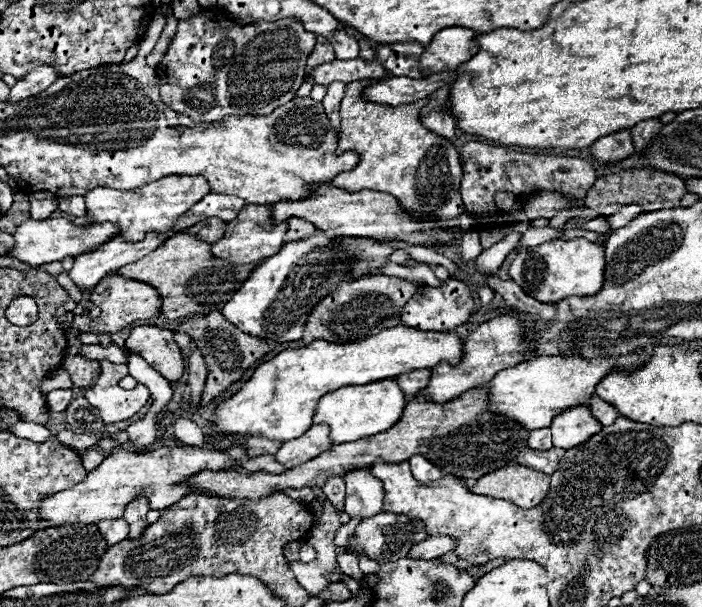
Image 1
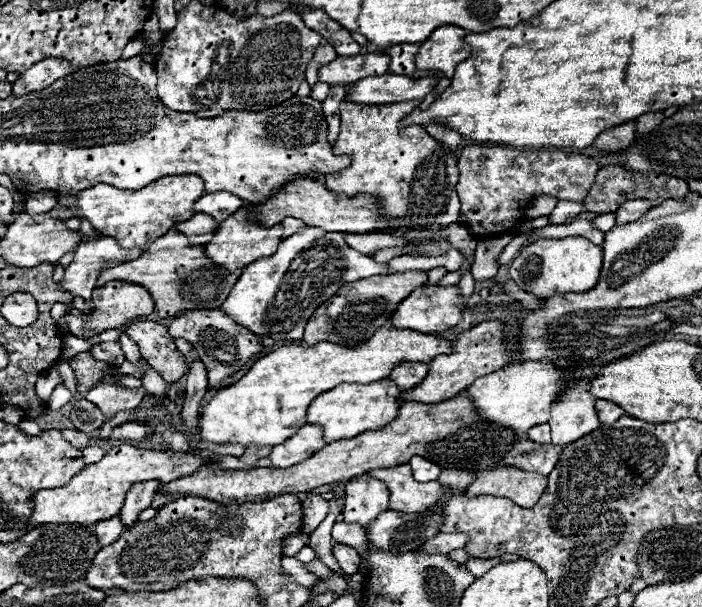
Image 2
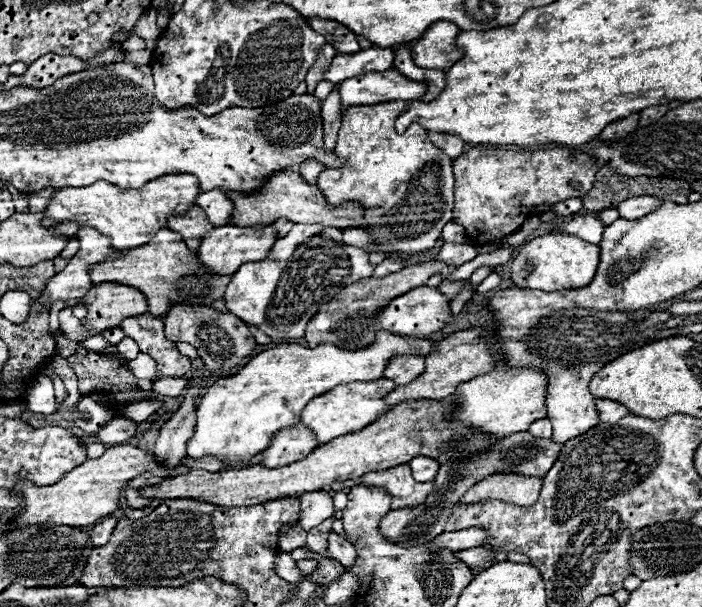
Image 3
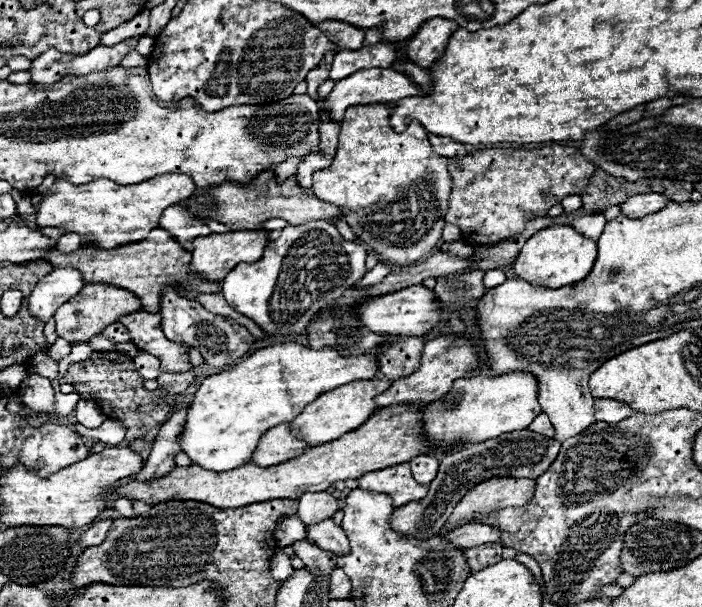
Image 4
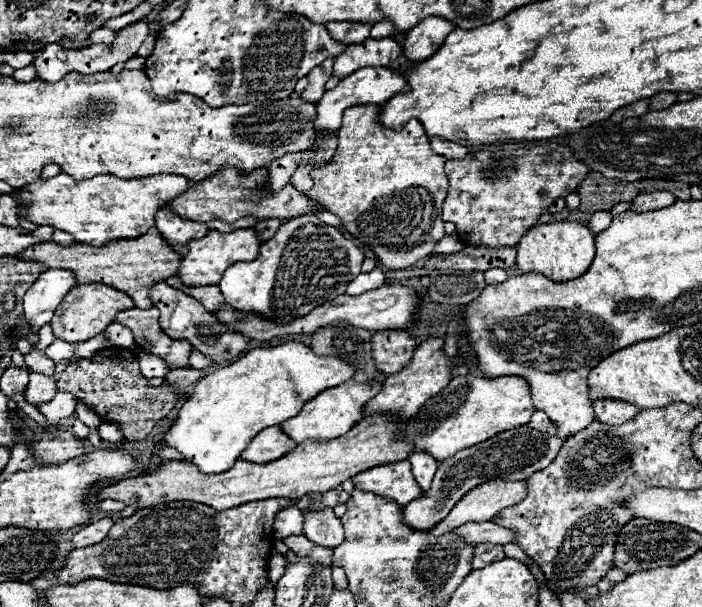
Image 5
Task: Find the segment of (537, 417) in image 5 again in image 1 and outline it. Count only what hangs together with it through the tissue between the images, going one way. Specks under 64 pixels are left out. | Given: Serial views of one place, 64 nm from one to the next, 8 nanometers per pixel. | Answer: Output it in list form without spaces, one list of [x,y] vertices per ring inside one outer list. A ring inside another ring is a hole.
[[[536,428],[528,434],[528,446],[530,448],[538,448],[538,450],[548,450],[552,448],[552,440],[550,440],[550,428]]]

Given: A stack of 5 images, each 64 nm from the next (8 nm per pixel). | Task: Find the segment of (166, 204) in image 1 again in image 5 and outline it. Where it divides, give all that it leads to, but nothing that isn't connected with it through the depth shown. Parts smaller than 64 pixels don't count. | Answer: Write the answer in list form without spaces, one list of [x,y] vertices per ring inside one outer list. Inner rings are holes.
[[[60,172],[54,178],[38,178],[12,192],[24,206],[16,204],[20,218],[28,218],[36,224],[48,224],[72,234],[78,242],[98,246],[108,240],[132,240],[146,234],[154,226],[154,214],[162,204],[176,198],[188,188],[190,180],[178,174],[156,174],[132,180],[120,180],[118,176],[94,176],[74,182],[72,176]],[[26,212],[26,214],[22,214]]]

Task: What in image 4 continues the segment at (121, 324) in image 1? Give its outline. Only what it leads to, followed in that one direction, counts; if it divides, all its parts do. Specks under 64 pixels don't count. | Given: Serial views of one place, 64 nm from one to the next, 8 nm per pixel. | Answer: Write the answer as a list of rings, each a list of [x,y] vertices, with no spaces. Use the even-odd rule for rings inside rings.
[[[86,284],[76,296],[72,296],[72,300],[64,302],[56,310],[56,314],[54,314],[56,334],[60,338],[68,340],[70,344],[88,342],[90,338],[102,334],[104,328],[114,324],[120,316],[136,312],[136,310],[140,310],[140,300],[132,292],[126,292],[124,288],[108,286],[108,284]]]

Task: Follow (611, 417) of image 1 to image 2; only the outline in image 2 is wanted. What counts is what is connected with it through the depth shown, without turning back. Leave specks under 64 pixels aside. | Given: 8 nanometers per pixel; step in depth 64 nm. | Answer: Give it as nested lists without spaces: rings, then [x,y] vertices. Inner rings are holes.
[[[596,400],[596,412],[598,412],[598,418],[602,424],[614,424],[620,416],[626,414],[620,406],[616,406],[608,400]]]

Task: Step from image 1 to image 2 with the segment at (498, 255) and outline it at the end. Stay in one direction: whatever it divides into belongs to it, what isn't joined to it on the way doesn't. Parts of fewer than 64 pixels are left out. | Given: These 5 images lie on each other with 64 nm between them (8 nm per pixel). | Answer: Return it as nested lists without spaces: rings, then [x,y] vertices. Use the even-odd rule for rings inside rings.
[[[508,232],[504,236],[498,236],[498,238],[492,238],[492,240],[486,240],[486,242],[478,242],[478,250],[476,250],[476,260],[472,264],[472,276],[476,282],[482,282],[482,280],[490,280],[496,276],[496,270],[498,270],[498,264],[496,264],[496,256],[504,250],[504,246],[512,240],[516,232]]]

